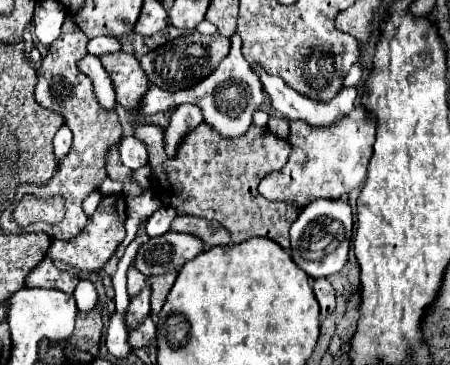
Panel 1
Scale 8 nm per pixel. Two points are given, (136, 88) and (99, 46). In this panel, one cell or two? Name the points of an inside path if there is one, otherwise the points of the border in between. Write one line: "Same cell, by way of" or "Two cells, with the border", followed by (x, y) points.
Two cells, with the border (100, 58), (102, 58), (104, 55), (119, 53), (123, 50)

